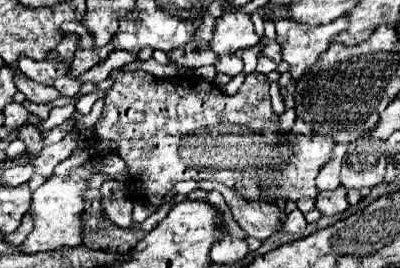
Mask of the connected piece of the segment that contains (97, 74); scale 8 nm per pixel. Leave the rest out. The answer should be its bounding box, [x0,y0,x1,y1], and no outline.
[78,50,126,84]

